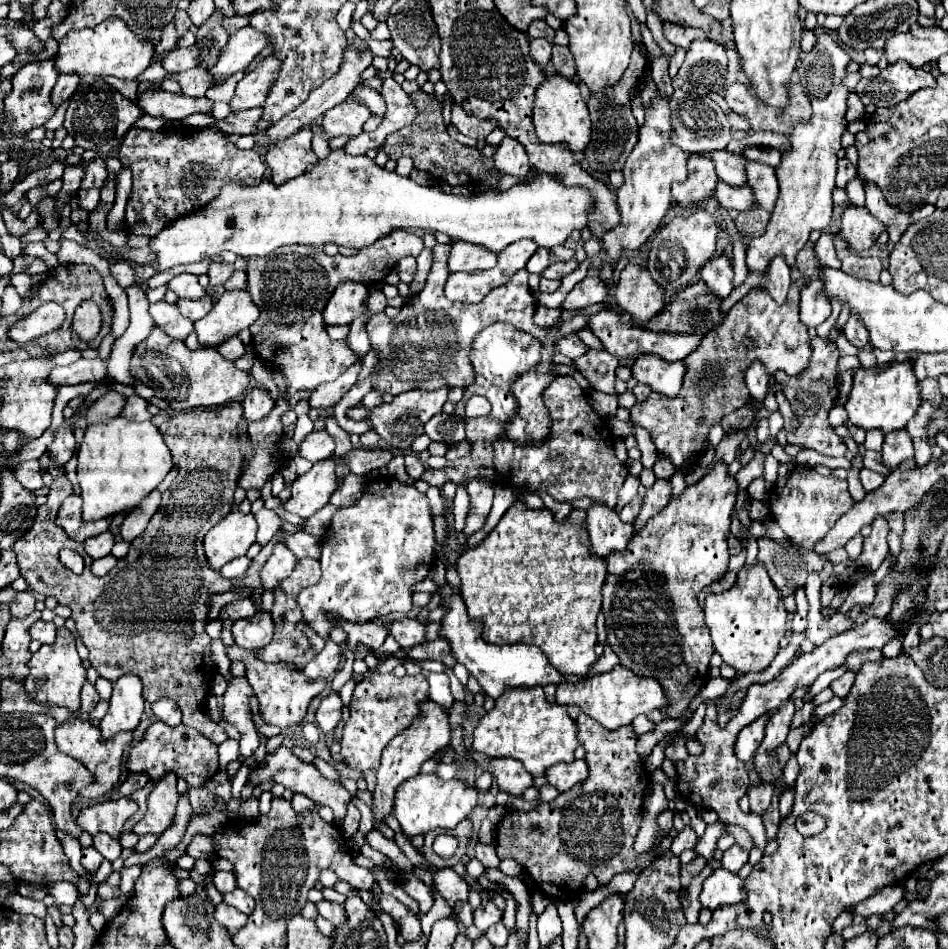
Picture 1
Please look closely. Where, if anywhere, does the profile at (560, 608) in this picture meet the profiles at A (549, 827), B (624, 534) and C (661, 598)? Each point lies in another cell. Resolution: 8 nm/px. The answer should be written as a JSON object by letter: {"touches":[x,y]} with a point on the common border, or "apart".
{"A":"apart","B":{"touches":[590,548]},"C":{"touches":[604,584]}}

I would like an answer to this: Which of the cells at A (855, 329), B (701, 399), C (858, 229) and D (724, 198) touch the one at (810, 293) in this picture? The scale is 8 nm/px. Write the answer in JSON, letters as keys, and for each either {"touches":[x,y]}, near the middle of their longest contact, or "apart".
{"A":"apart","B":{"touches":[799,305]},"C":"apart","D":"apart"}

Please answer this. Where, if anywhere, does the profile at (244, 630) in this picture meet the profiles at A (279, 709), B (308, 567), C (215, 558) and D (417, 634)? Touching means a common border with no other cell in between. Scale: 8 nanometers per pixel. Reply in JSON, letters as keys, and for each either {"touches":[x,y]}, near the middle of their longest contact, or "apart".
{"A":{"touches":[244,647]},"B":{"touches":[272,634]},"C":"apart","D":"apart"}

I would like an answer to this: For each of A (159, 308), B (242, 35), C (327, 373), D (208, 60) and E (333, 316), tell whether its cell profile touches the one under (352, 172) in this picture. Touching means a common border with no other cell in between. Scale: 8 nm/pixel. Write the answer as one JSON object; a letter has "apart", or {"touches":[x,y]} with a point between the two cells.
{"A":{"touches":[150,315]},"B":"apart","C":{"touches":[284,246]},"D":"apart","E":"apart"}

